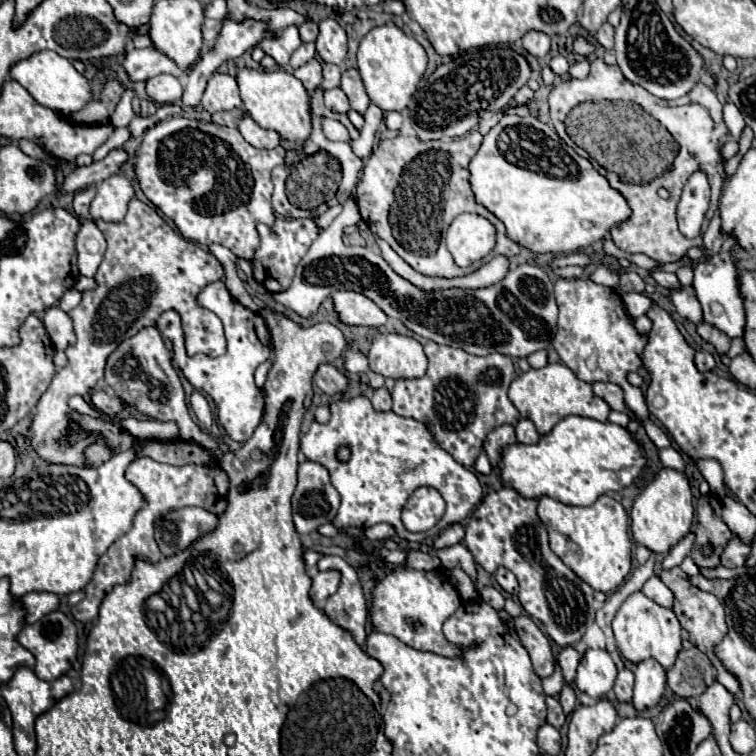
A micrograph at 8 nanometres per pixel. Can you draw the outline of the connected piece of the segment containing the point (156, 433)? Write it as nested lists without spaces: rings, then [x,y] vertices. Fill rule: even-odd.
[[[117,419],[115,421],[121,429],[129,431],[133,437],[137,439],[173,439],[179,437],[179,429],[175,423],[163,423],[163,421],[155,421],[155,419]]]

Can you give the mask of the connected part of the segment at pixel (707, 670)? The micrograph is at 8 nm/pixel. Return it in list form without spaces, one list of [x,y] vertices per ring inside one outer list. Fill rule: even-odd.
[[[697,647],[681,651],[673,669],[667,671],[667,683],[671,691],[683,699],[699,697],[715,681],[715,677],[717,673],[711,661]]]

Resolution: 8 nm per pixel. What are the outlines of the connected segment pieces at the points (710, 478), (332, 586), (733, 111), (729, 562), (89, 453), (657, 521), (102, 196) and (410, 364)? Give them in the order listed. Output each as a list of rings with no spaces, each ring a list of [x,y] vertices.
[[[699,459],[697,467],[705,481],[711,485],[711,493],[715,497],[725,497],[725,485],[723,485],[723,469],[715,459]]]
[[[323,571],[323,573],[315,573],[311,577],[311,599],[315,603],[327,599],[331,593],[335,593],[339,587],[339,573],[337,571]]]
[[[727,101],[725,106],[723,106],[723,118],[727,129],[729,129],[729,135],[739,141],[739,137],[741,137],[741,133],[745,129],[745,121],[743,121],[741,111],[733,103]]]
[[[733,535],[721,555],[721,563],[723,567],[741,567],[745,565],[749,555],[751,555],[751,543],[743,543],[737,535]]]
[[[99,439],[97,443],[93,443],[93,445],[87,447],[85,457],[87,457],[87,461],[89,461],[91,467],[99,467],[101,463],[105,463],[105,461],[111,459],[111,449],[107,449],[105,441]]]
[[[661,469],[657,477],[641,491],[631,509],[631,533],[637,545],[647,547],[653,553],[667,553],[677,545],[691,529],[693,505],[691,505],[691,487],[685,473],[675,469]]]
[[[111,175],[97,185],[97,195],[91,201],[91,219],[119,223],[127,213],[127,203],[133,199],[133,181],[123,175]]]
[[[397,333],[377,335],[367,359],[371,371],[391,379],[417,379],[427,371],[427,357],[421,343]]]

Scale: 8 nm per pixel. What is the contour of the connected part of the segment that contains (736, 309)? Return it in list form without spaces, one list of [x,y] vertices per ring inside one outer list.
[[[725,235],[721,251],[717,255],[713,255],[709,261],[699,261],[693,269],[695,271],[693,287],[697,291],[697,299],[703,307],[703,321],[709,323],[709,325],[712,324],[731,339],[743,337],[746,324],[743,299],[741,299],[741,293],[739,293],[739,281],[737,281],[735,253],[737,253],[735,237]]]

